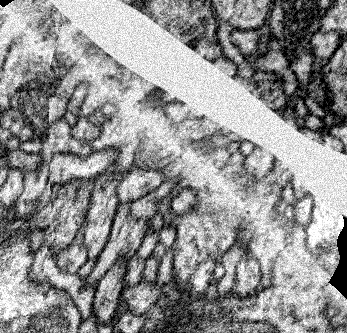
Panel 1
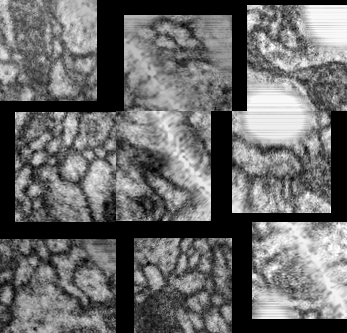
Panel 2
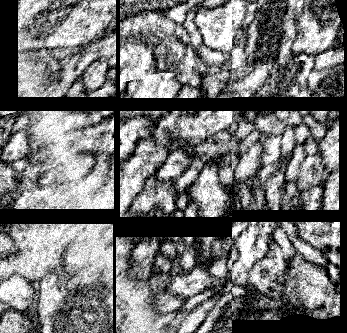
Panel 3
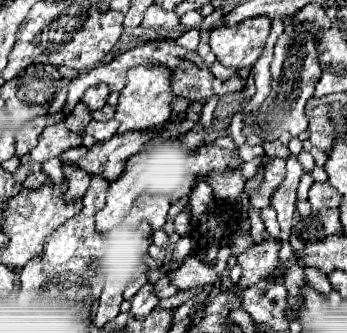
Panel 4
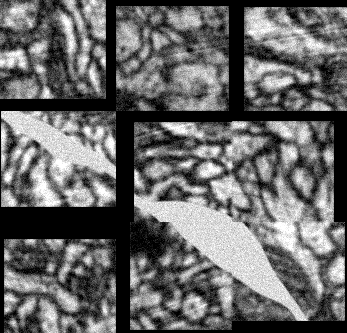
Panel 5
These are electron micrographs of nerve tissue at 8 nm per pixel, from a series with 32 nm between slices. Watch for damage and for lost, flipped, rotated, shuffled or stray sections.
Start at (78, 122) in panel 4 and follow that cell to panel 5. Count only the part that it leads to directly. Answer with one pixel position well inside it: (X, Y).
(294, 102)

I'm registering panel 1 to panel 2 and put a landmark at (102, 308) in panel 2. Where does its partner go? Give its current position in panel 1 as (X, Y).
(236, 307)

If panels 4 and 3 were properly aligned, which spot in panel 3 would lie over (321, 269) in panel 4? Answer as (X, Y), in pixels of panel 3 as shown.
(313, 247)

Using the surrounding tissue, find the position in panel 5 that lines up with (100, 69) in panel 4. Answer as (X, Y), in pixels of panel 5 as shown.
(273, 60)

